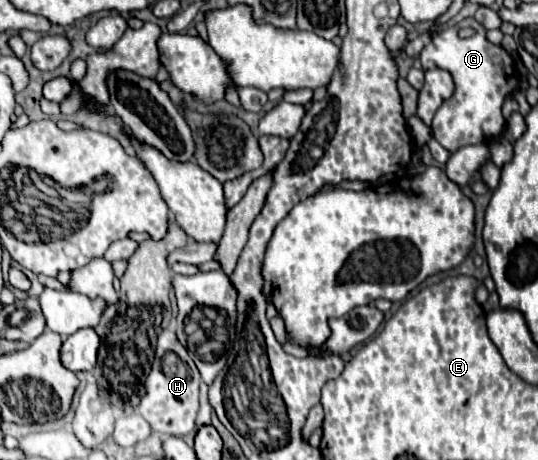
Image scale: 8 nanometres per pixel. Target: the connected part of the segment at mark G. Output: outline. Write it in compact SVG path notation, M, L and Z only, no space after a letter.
M465 18L453 28L445 28L431 38L421 52L423 68L443 68L453 76L455 92L435 112L433 138L455 152L467 144L481 144L503 132L503 100L519 88L517 70L511 56L485 38L485 28L475 18Z

